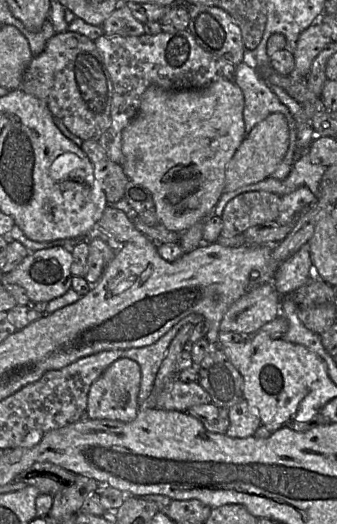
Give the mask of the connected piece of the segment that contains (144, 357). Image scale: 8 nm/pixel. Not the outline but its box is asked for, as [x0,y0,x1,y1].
[122,314,204,405]

